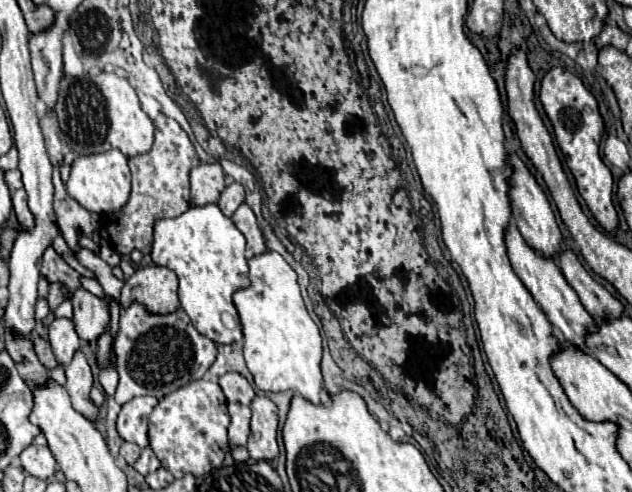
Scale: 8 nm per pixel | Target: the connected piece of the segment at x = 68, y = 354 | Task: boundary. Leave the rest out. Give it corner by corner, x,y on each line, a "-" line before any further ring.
55,319
49,325
49,343
55,359
67,367
71,363
73,353
79,349
79,335
75,333
71,319

